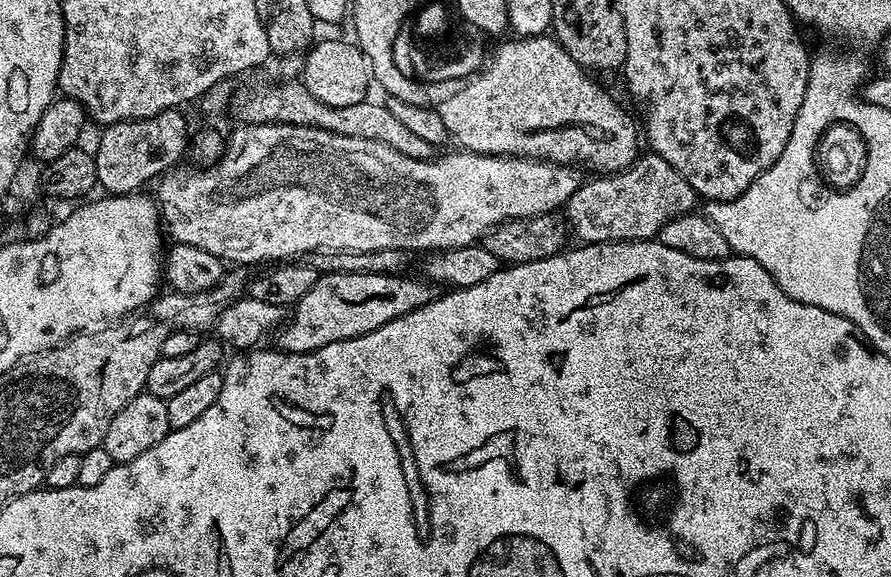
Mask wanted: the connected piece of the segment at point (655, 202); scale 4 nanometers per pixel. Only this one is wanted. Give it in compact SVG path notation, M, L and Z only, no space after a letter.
M655 154L641 155L623 172L600 174L596 180L585 179L574 194L570 194L568 203L562 209L563 219L567 227L577 236L577 241L585 244L607 244L618 240L651 240L659 237L662 226L674 218L684 216L697 207L698 197L690 182L678 174L662 157Z

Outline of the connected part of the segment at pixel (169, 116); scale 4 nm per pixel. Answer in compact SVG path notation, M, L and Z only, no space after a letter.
M171 108L150 118L107 125L94 147L97 185L101 189L104 187L105 193L126 196L143 189L143 184L151 185L157 178L175 169L179 165L176 163L183 158L184 152L186 156L190 148L188 120L182 113L183 111Z

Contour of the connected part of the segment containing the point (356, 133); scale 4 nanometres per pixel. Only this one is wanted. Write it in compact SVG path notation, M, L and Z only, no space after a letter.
M288 78L283 82L276 82L280 84L272 84L269 88L260 88L257 92L248 92L240 100L240 120L245 124L294 124L296 126L310 126L311 128L317 128L318 130L330 130L330 134L342 134L342 138L366 138L366 142L382 142L382 146L390 146L390 150L398 150L398 154L406 154L406 158L418 158L419 160L431 160L434 156L434 147L430 142L426 142L423 138L418 138L413 131L408 127L402 126L399 119L394 118L387 103L380 102L375 104L372 98L363 100L362 102L354 102L354 106L326 106L326 102L318 102L318 98L314 98L314 94L310 94L310 90L306 90L306 86L299 79Z

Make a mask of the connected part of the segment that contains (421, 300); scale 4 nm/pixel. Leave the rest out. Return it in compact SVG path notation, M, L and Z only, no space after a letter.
M325 272L317 275L314 286L310 286L310 290L302 294L302 298L291 309L286 323L279 329L279 351L313 352L322 346L330 346L334 342L353 340L362 334L370 334L386 322L394 322L394 318L402 318L402 314L410 314L436 299L437 285L424 278L414 280L408 275L386 272Z

